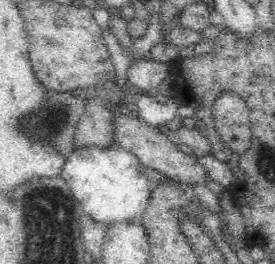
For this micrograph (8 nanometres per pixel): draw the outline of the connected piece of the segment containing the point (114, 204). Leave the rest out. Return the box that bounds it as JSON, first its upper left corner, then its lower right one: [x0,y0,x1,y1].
[61,145,150,226]

